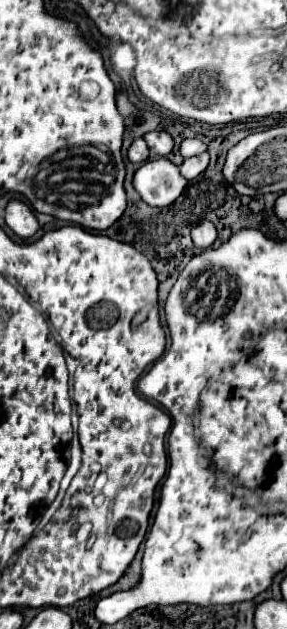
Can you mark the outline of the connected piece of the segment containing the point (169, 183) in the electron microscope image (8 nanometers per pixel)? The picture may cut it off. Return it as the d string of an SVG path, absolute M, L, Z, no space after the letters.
M166 158L146 160L132 178L134 190L150 206L170 206L184 190L186 180Z

